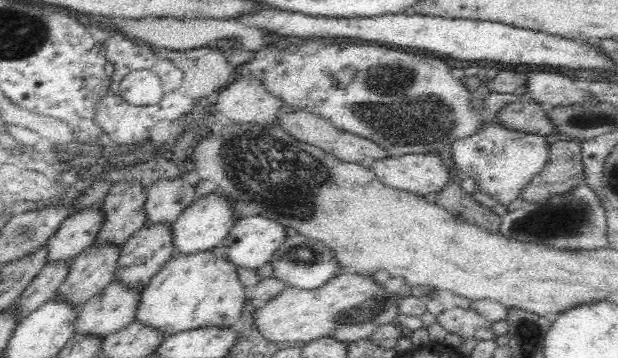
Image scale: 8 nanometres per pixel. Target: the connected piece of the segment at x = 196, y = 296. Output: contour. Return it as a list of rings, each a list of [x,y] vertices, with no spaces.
[[[218,250],[204,251],[196,255],[175,254],[161,271],[140,291],[135,319],[141,325],[150,326],[164,335],[190,331],[203,327],[232,328],[240,324],[242,309],[249,290],[243,287],[237,275],[238,268],[219,254]]]

